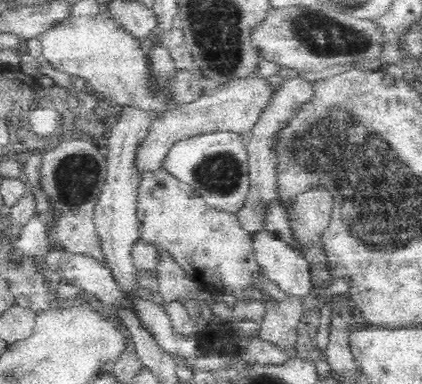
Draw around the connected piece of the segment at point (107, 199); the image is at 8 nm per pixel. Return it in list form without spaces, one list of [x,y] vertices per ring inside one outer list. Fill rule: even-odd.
[[[124,106],[121,108],[118,122],[110,130],[107,129],[105,137],[106,146],[109,149],[107,175],[93,214],[93,221],[101,240],[101,249],[106,255],[106,266],[110,267],[118,287],[128,294],[138,291],[135,286],[137,269],[130,258],[132,245],[140,239],[137,196],[141,176],[136,163],[137,151],[152,120],[154,120],[154,113],[148,113],[146,110],[140,110],[133,106]]]

